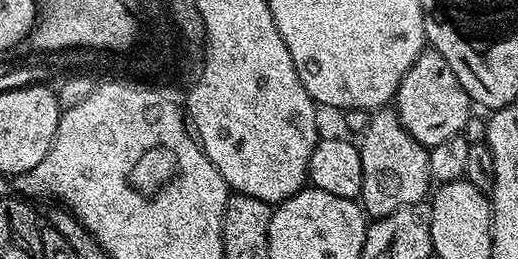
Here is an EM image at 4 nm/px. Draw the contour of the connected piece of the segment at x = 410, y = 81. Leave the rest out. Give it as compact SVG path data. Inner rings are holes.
M423 48L416 63L408 67L396 94L396 112L408 135L427 147L444 143L444 139L452 139L463 132L462 128L470 117L470 109L471 99L464 87L460 87L456 71L448 67L448 59L444 59L444 55L435 49Z

